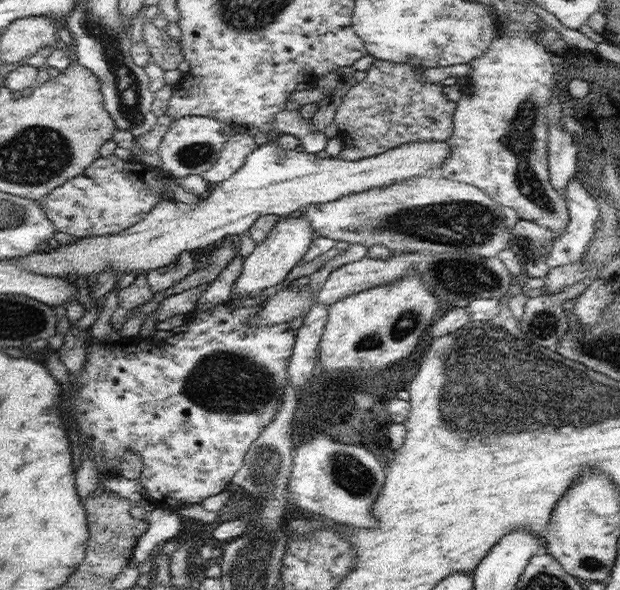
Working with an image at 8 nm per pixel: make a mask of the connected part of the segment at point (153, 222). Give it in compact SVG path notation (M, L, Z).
M270 135L269 142L250 153L246 163L232 177L212 186L206 198L200 197L198 203L186 204L163 197L142 221L120 233L78 238L70 245L60 245L46 253L32 253L16 263L24 265L28 271L58 277L70 273L90 277L100 275L106 269L118 273L164 270L175 265L184 251L194 254L212 248L227 235L242 235L259 217L294 215L310 204L336 201L411 177L436 176L452 152L448 142L418 140L356 161L340 157L322 159L296 149L282 149L277 135Z

